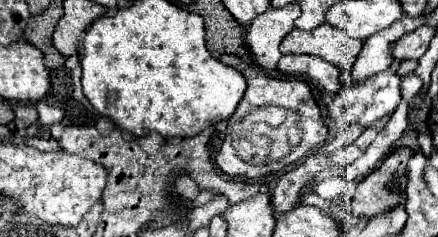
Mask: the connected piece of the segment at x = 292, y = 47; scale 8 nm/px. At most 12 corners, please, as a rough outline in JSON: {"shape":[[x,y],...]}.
{"shape":[[322,24],[294,28],[282,54],[314,54],[350,72],[362,42]]}

